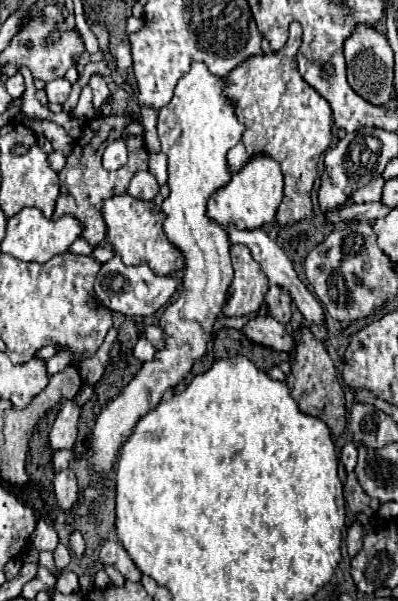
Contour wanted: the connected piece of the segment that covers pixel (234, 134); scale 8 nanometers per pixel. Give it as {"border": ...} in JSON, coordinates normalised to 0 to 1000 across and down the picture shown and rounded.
{"border":[[[485,105],[480,118],[445,138],[440,158],[425,175],[399,185],[394,215],[410,241],[410,255],[425,265],[425,314],[430,324],[410,334],[415,354],[410,384],[420,398],[460,421],[465,451],[455,484],[440,504],[430,504],[399,527],[399,544],[415,557],[415,577],[389,584],[384,601],[364,601],[354,617],[329,631],[314,647],[269,671],[249,687],[229,717],[229,760],[224,787],[239,797],[274,797],[279,780],[299,760],[299,747],[334,724],[344,700],[369,691],[410,661],[410,654],[440,644],[475,617],[480,607],[505,597],[530,574],[535,541],[555,524],[555,511],[570,501],[570,481],[585,464],[585,444],[575,428],[575,394],[530,364],[520,364],[525,328],[565,311],[580,298],[570,281],[570,251],[590,245],[616,218],[595,201],[590,181],[565,171],[560,145],[565,131],[520,118],[515,105]]]}

